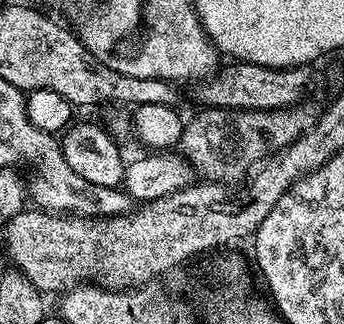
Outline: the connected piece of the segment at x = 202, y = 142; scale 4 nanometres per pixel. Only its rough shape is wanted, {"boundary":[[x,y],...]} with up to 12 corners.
{"boundary":[[205,107],[181,155],[207,181],[245,181],[302,135],[304,113]]}

